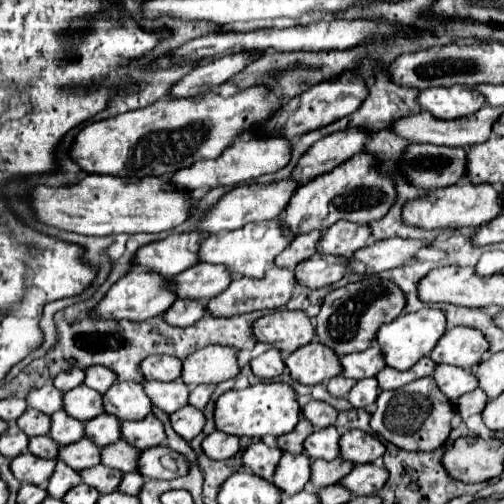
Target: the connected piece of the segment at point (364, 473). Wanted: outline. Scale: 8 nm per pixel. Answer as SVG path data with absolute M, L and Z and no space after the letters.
M357 464L345 478L339 480L339 484L353 496L377 494L377 490L385 486L385 468L377 464Z

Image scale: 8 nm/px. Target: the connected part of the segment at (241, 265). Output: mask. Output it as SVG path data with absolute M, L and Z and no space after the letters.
M269 220L269 222L259 222L253 226L243 226L241 230L233 232L221 232L215 236L205 238L199 242L199 262L207 264L221 264L225 266L233 278L237 276L251 276L251 278L261 278L265 270L273 264L275 256L281 254L281 250L293 240L293 236L283 236L279 230L279 220Z

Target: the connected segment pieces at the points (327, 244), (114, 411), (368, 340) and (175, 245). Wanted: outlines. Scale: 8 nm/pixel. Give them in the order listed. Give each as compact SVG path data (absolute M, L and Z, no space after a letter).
M335 222L331 228L327 228L317 244L319 254L337 254L337 256L349 256L355 250L367 246L371 242L369 228L357 226L353 222Z
M115 382L103 394L103 412L119 420L141 420L151 412L151 402L135 382Z
M363 278L345 288L329 292L323 300L321 312L315 316L315 334L321 344L329 346L335 354L361 352L373 344L373 334L387 322L393 322L405 308L405 296L399 286L383 278Z
M171 234L163 240L151 242L141 246L135 256L133 264L145 268L147 272L163 274L165 278L171 278L173 274L179 274L181 270L187 270L189 266L197 264L197 240L201 234Z

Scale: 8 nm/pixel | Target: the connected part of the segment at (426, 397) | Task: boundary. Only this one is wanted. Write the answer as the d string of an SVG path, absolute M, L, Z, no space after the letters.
M425 376L413 380L401 390L381 392L377 398L377 410L371 414L371 428L387 442L409 452L431 452L447 440L451 432L451 418L455 416L453 404L445 402L445 396L433 386L433 378Z

